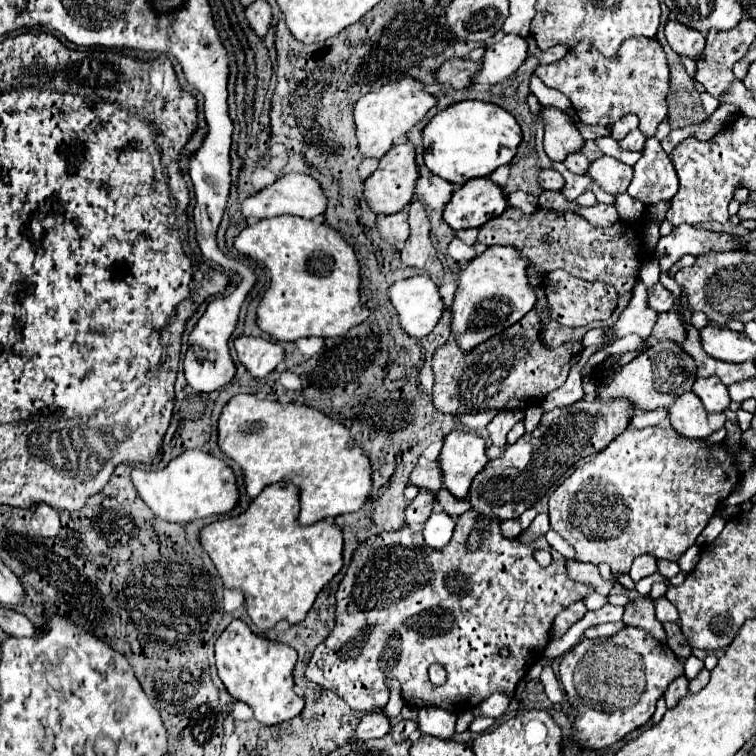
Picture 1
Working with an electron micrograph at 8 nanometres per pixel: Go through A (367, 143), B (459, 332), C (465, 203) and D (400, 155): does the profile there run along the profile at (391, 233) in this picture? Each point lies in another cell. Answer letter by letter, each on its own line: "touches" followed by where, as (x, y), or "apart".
A: apart
B: apart
C: apart
D: touches (392, 213)

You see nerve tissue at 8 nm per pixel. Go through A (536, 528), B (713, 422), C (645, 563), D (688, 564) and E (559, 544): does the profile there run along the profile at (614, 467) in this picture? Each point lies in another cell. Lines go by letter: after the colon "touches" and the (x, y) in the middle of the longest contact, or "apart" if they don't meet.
A: touches (549, 520)
B: touches (683, 435)
C: touches (639, 555)
D: touches (685, 551)
E: touches (566, 541)

